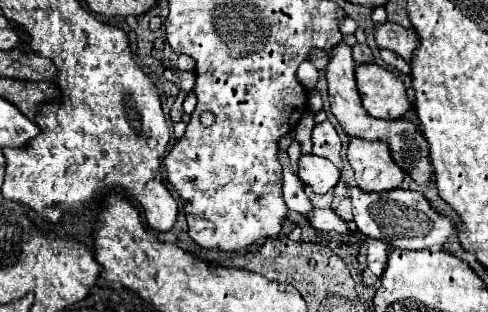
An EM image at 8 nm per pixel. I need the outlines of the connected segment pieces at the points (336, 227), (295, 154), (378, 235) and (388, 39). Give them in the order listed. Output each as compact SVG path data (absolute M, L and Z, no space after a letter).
M313 209L305 217L307 217L307 223L313 229L319 229L319 231L337 231L337 233L345 233L345 235L351 233L347 229L347 223L343 219L339 219L335 215L335 211L331 211L331 209Z
M291 131L291 139L293 139L293 143L291 143L291 147L288 148L289 161L291 161L291 167L295 175L298 175L298 164L299 157L301 157L301 145L295 141L295 133Z
M351 189L353 221L357 229L371 239L385 241L397 249L441 249L441 245L455 231L453 221L435 213L429 201L417 191L393 189L391 193L363 193L361 189Z
M383 23L375 27L375 43L379 49L395 51L409 63L413 51L419 47L419 35L413 29L405 29L395 23Z

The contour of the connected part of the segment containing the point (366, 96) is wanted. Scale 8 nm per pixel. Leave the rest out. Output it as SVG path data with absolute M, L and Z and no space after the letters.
M367 63L367 65L357 65L355 77L363 107L371 117L395 121L403 117L411 107L403 81L391 71Z

